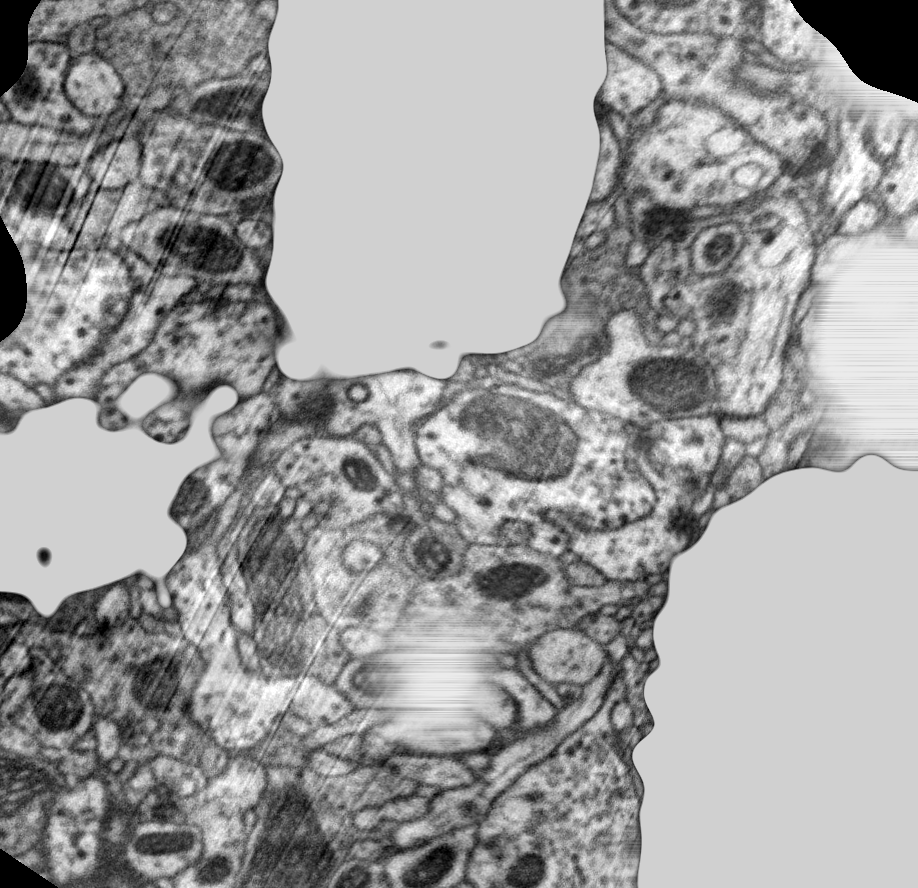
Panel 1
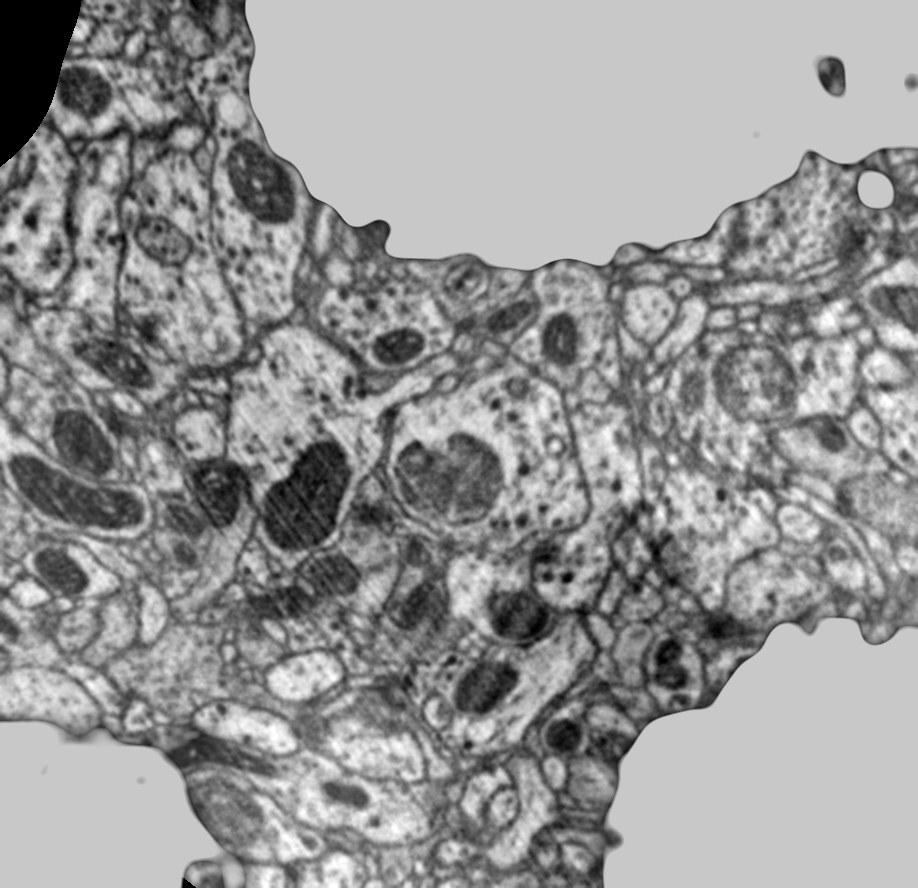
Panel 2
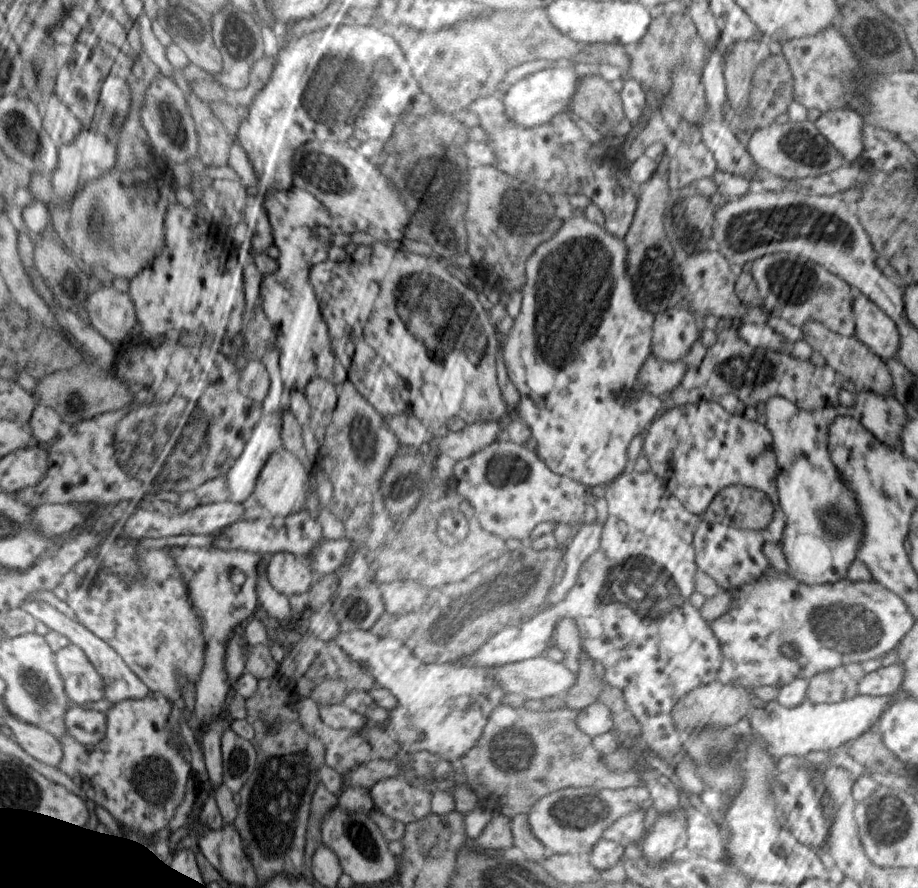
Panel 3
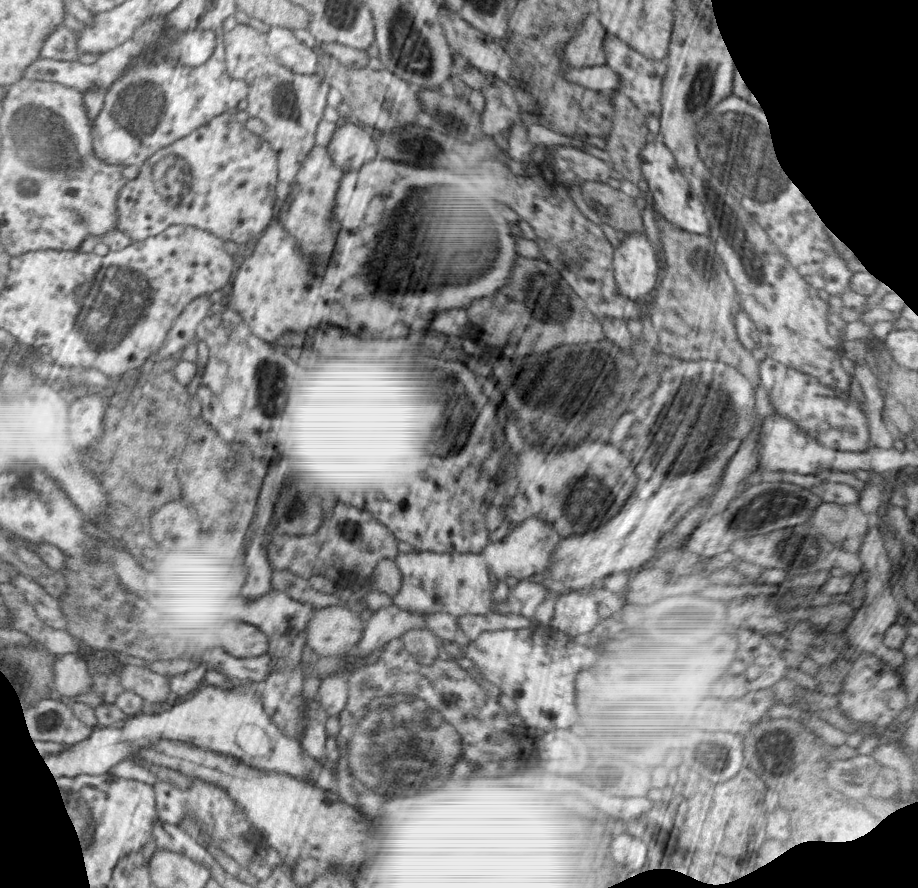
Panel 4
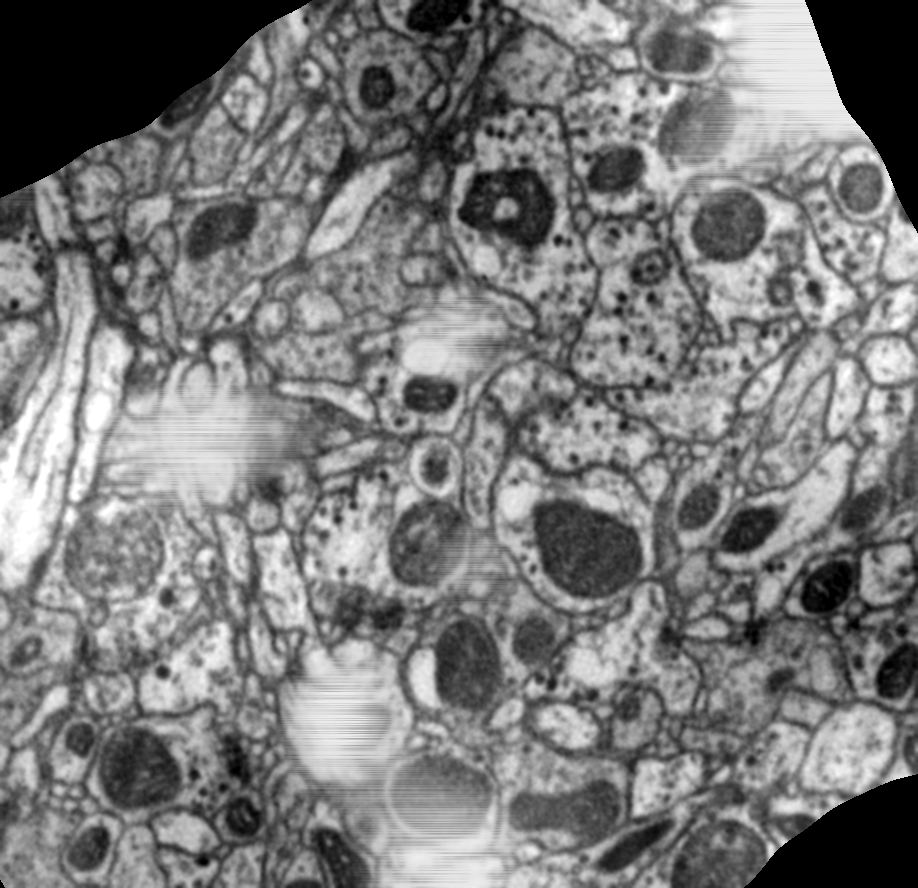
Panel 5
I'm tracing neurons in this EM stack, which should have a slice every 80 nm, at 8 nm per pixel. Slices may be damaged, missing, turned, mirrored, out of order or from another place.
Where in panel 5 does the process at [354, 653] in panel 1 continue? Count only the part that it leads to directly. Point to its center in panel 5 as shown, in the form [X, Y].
[311, 310]

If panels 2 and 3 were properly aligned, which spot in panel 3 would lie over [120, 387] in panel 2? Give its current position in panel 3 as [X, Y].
[754, 347]

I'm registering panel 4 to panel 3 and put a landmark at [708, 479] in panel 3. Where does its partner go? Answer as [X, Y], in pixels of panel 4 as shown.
[206, 191]

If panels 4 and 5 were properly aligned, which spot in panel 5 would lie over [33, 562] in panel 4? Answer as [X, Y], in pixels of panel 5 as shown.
[274, 179]

